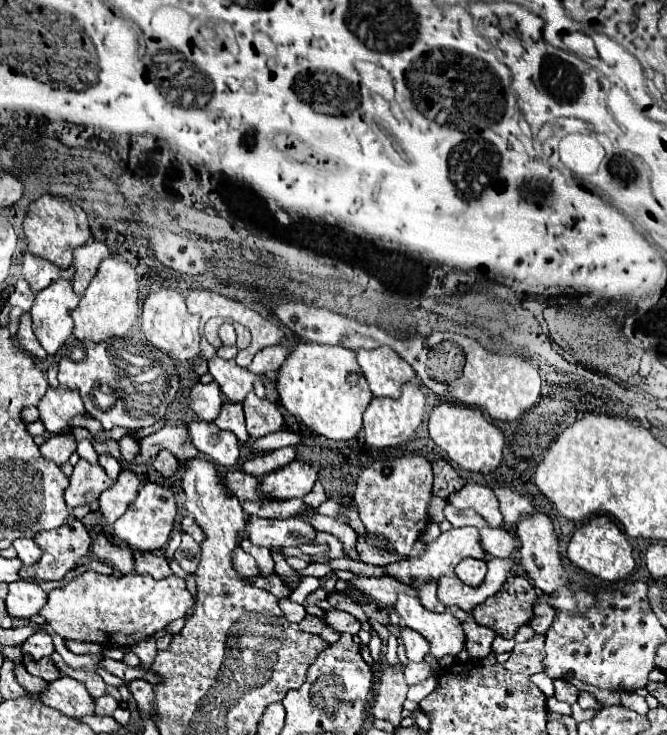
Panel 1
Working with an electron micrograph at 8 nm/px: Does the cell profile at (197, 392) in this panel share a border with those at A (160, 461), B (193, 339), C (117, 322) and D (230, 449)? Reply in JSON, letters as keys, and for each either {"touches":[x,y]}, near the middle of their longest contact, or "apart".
{"A":"apart","B":"apart","C":"apart","D":{"touches":[205,420]}}

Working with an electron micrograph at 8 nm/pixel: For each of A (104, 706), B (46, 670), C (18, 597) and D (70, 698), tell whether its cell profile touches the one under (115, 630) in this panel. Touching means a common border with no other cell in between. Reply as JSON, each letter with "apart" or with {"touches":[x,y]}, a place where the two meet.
{"A":"apart","B":"apart","C":{"touches":[45,603]},"D":"apart"}

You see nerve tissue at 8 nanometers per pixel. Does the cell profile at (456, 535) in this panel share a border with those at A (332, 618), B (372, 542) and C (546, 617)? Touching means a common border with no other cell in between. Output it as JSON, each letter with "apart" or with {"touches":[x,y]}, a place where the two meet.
{"A":"apart","B":{"touches":[396,562]},"C":"apart"}

